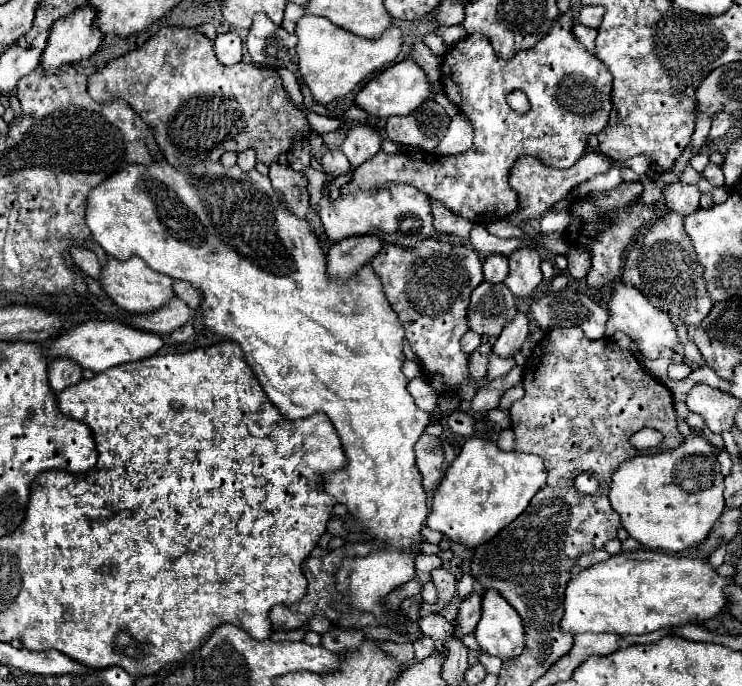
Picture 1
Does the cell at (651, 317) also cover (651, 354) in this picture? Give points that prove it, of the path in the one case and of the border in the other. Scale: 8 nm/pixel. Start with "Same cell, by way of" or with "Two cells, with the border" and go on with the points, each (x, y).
Same cell, by way of (652, 336)

